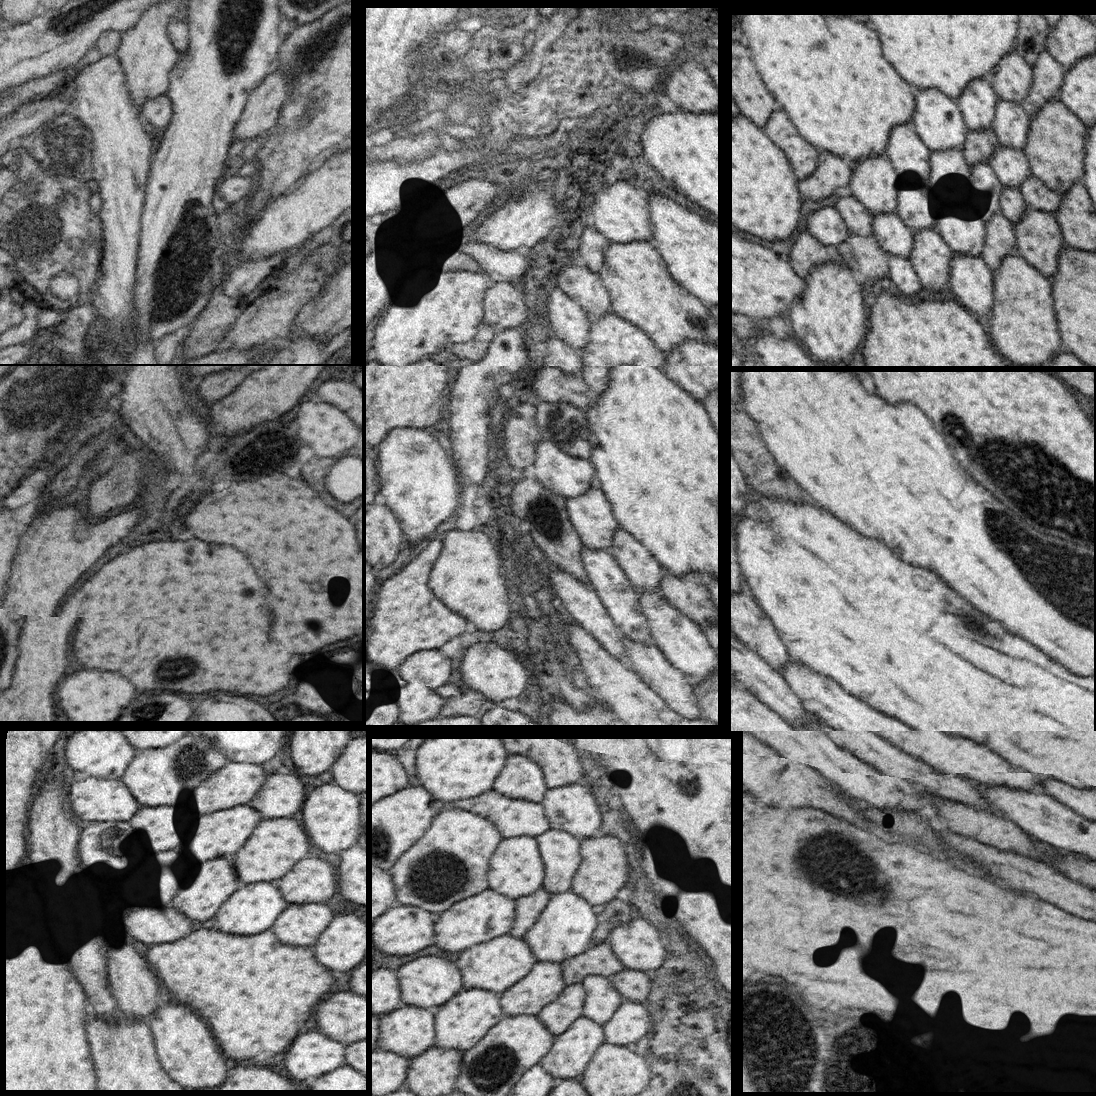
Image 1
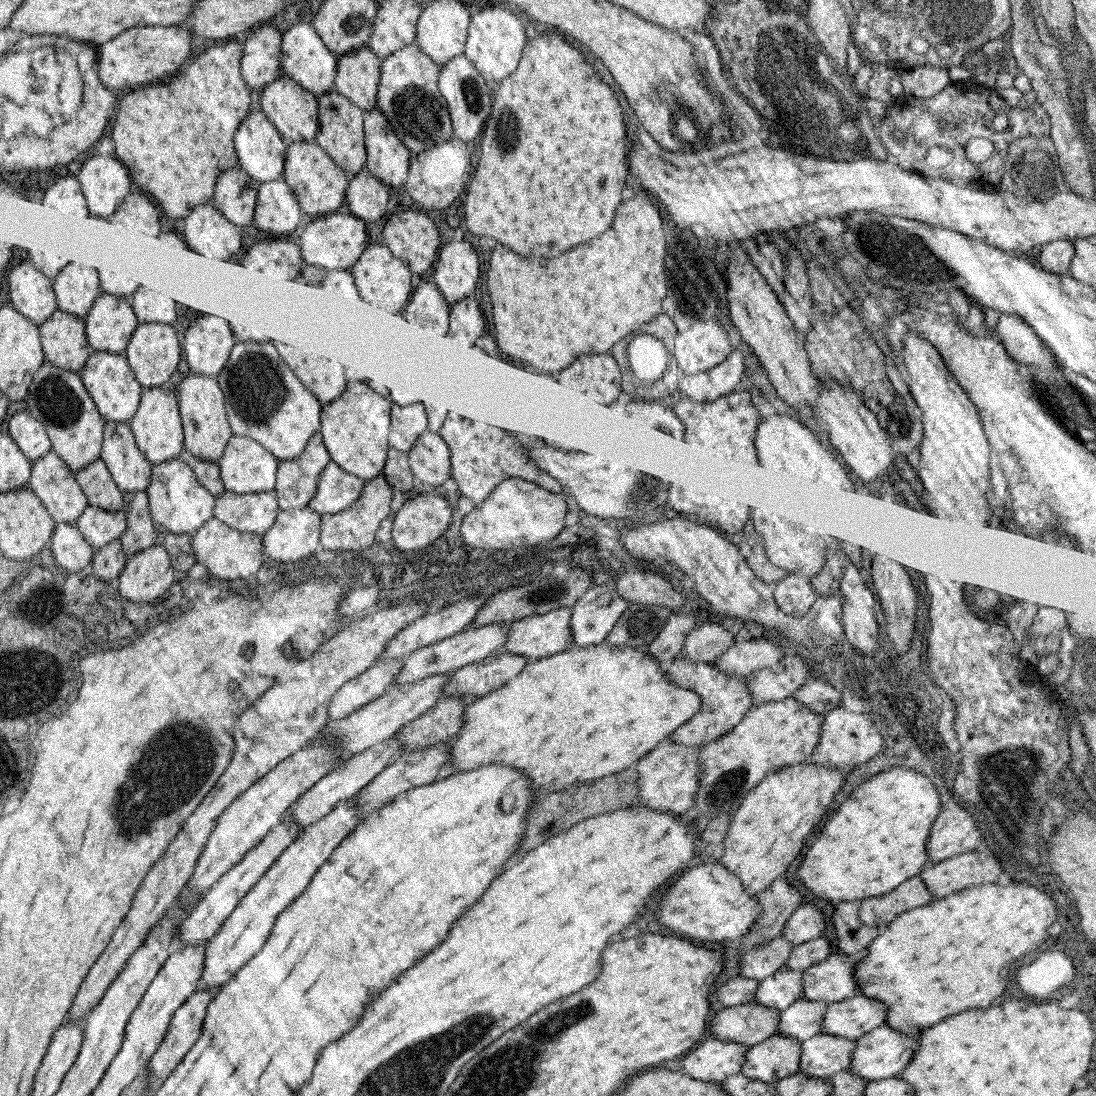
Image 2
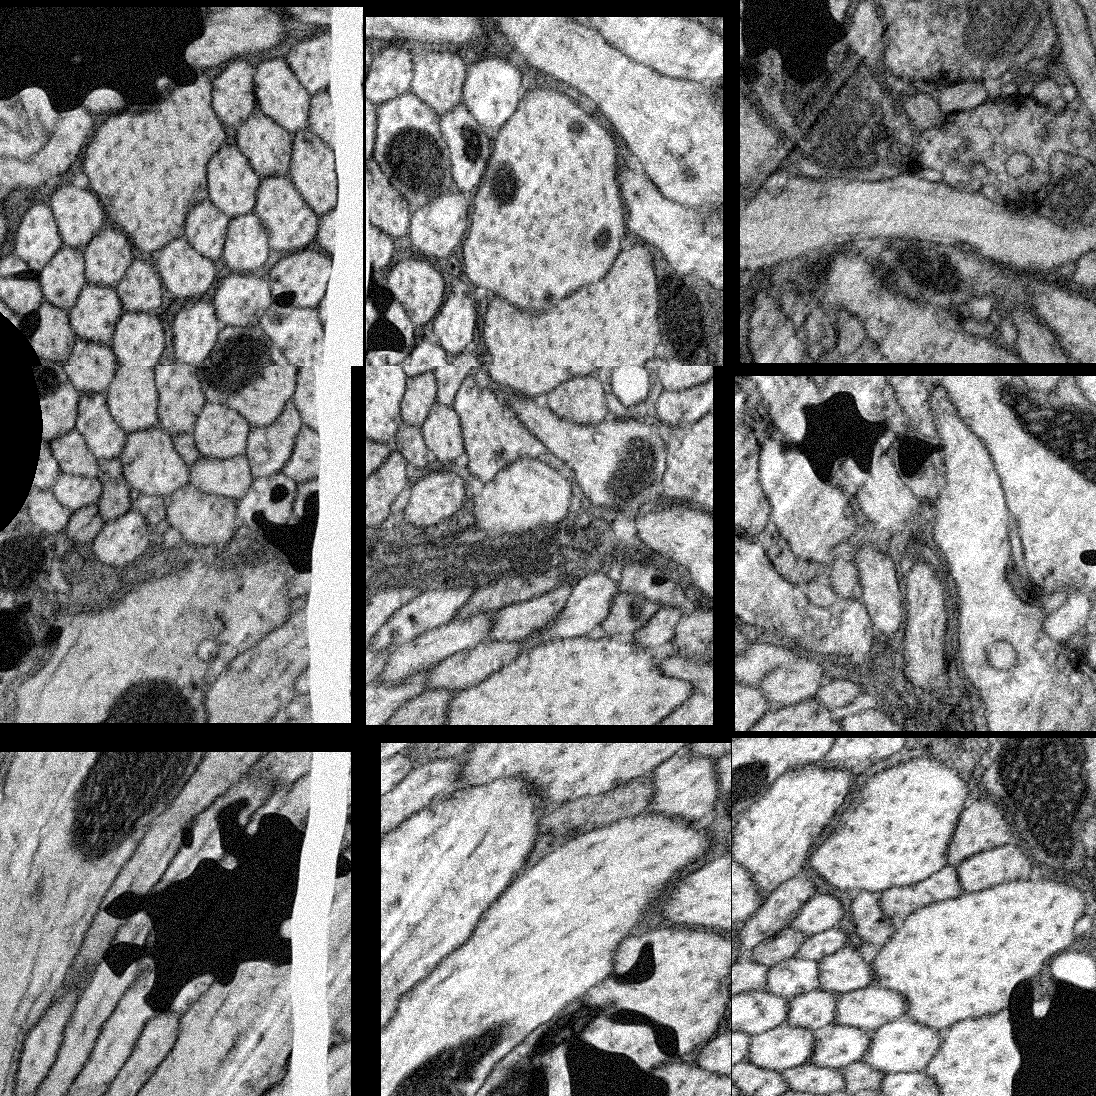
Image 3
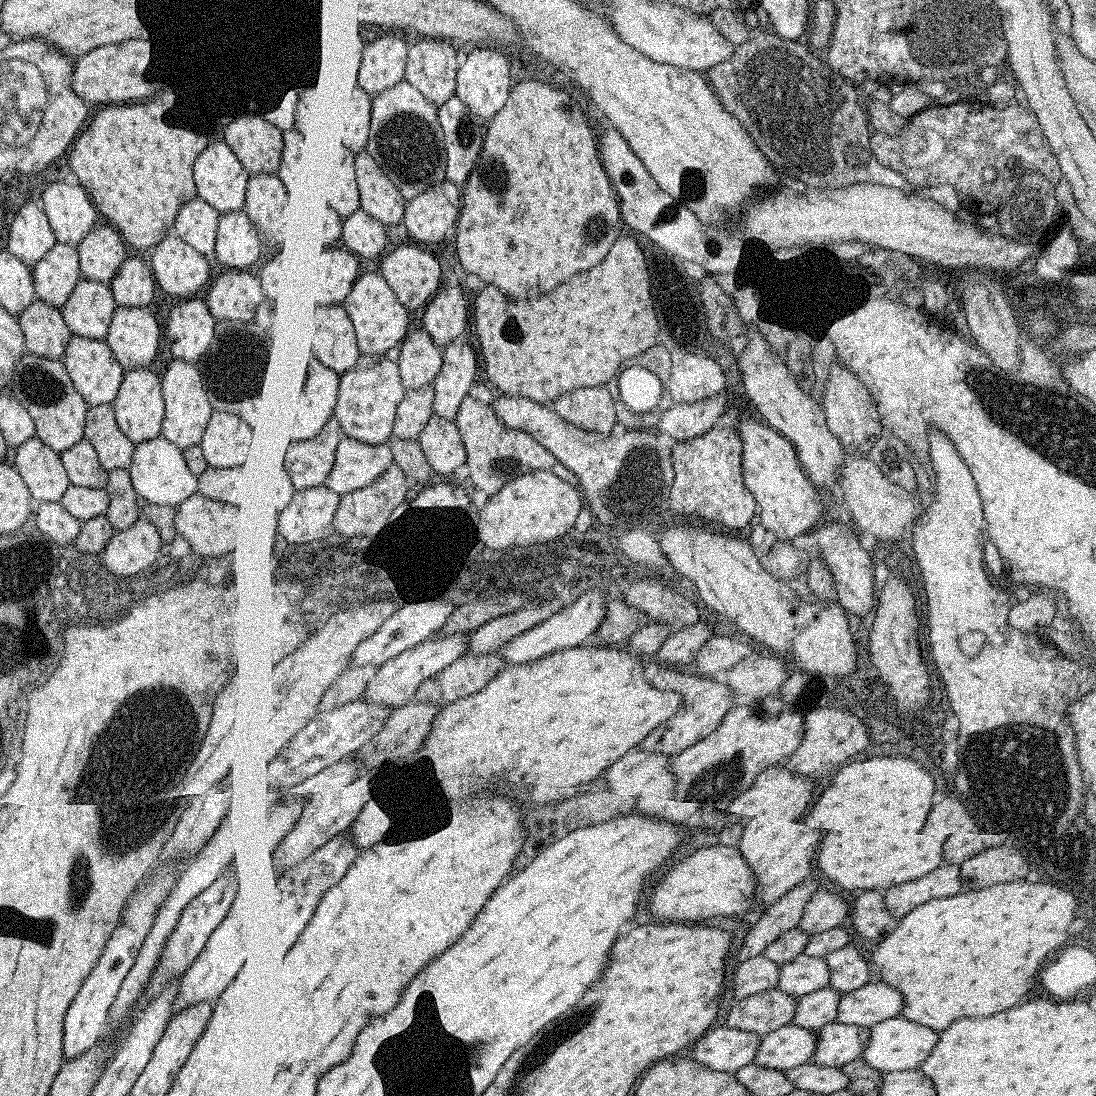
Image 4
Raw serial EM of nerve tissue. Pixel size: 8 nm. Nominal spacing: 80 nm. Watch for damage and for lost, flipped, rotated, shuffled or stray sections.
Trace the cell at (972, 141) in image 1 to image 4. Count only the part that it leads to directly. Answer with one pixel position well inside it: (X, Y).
(863, 1081)

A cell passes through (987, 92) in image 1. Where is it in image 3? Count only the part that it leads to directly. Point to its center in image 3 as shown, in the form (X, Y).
(914, 1089)

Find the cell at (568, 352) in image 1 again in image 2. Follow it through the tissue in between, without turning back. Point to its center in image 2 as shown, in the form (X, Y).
(706, 643)

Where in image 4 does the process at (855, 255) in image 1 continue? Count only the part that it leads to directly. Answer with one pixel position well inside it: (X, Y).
(791, 944)

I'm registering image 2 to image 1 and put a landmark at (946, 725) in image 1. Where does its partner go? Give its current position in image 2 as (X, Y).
(293, 931)

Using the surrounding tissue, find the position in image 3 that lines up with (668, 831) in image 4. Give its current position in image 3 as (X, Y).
(665, 842)

